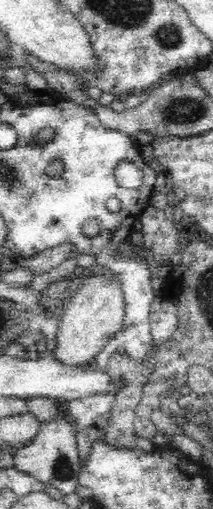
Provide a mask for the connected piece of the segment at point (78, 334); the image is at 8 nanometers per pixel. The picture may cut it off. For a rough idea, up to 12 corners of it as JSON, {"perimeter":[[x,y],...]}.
{"perimeter":[[92,268],[65,303],[52,356],[93,363],[125,327],[123,273]]}

